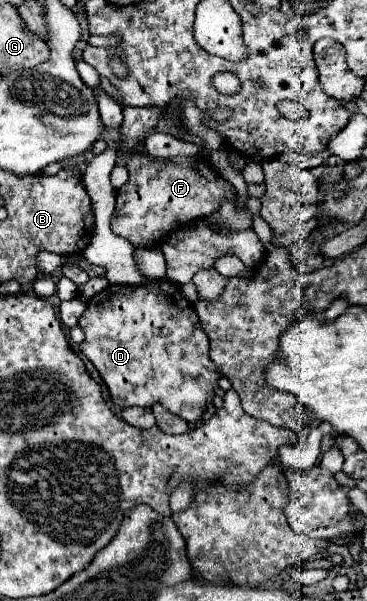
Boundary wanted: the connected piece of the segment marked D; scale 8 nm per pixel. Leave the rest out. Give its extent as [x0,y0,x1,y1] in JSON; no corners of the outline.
[79,280,219,422]

